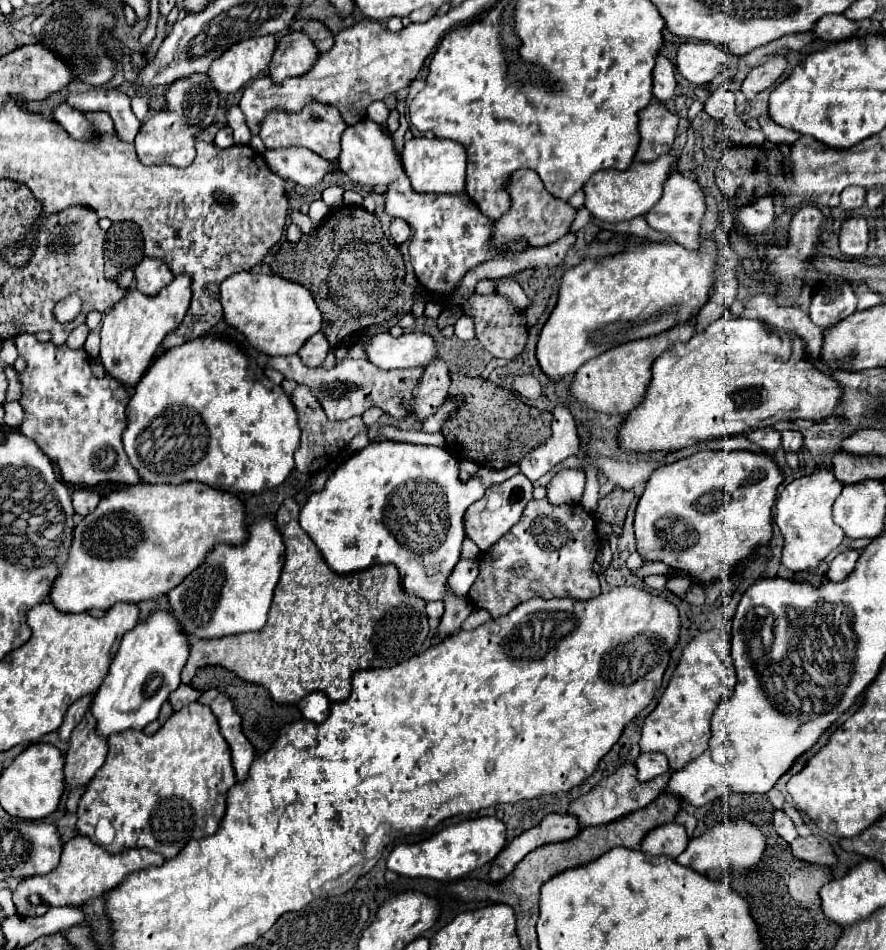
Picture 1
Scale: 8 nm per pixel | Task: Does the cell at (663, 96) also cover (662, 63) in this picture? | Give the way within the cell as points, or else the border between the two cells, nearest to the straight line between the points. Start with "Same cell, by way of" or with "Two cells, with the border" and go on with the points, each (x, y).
Same cell, by way of (667, 90)

